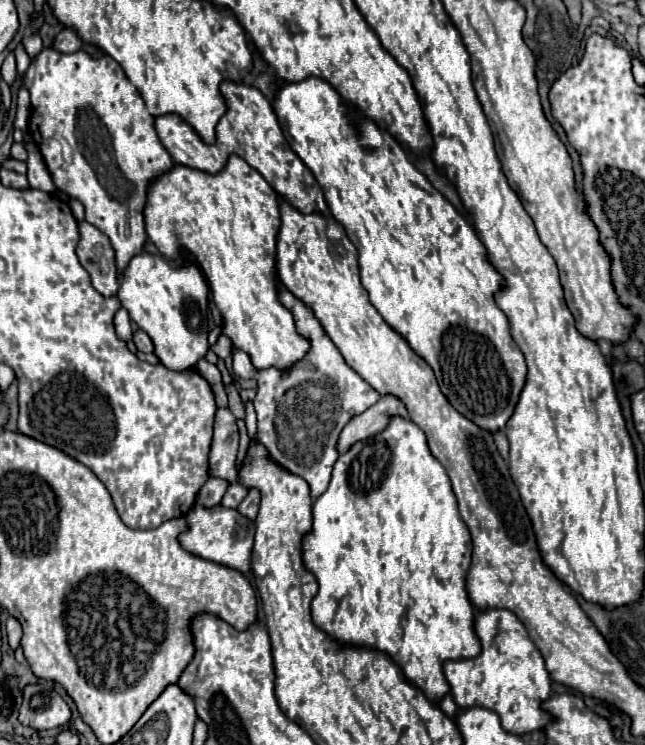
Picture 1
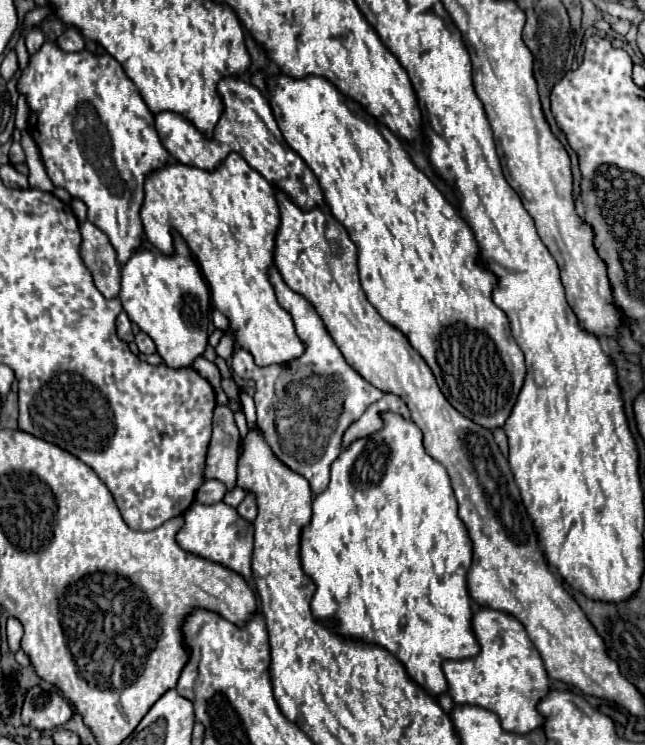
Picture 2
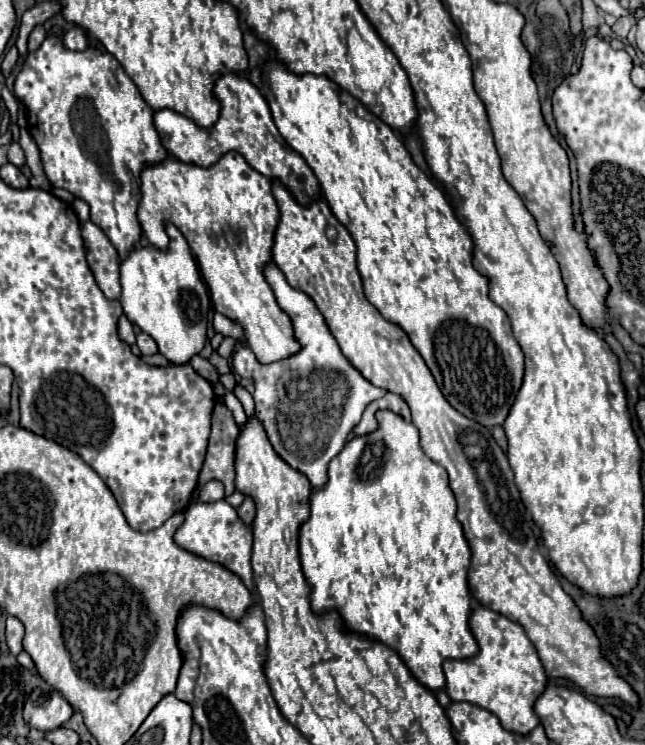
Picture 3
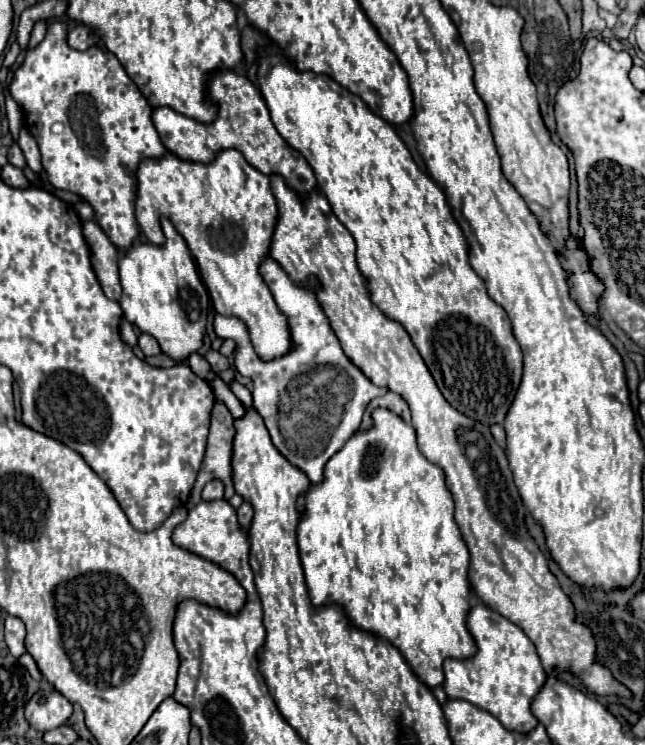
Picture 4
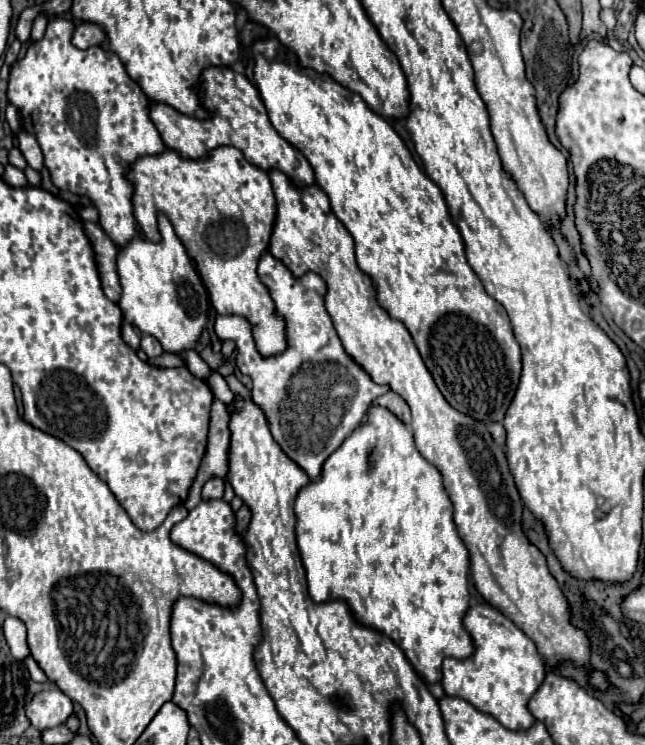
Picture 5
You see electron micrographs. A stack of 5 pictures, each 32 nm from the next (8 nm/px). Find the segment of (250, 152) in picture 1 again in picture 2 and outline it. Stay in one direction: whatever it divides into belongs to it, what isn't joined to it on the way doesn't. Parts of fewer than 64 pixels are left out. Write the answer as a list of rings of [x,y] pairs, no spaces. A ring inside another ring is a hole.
[[[234,76],[222,78],[216,84],[216,90],[218,90],[218,96],[222,98],[224,112],[212,132],[212,138],[206,138],[190,120],[186,120],[184,116],[176,112],[160,112],[154,116],[158,136],[164,148],[170,152],[170,156],[178,162],[184,162],[184,164],[190,164],[202,170],[214,170],[230,152],[238,152],[270,184],[286,192],[292,198],[292,202],[296,202],[302,210],[322,206],[324,196],[322,196],[322,190],[320,190],[320,184],[314,172],[286,144],[264,94],[250,82],[242,78],[234,78]]]

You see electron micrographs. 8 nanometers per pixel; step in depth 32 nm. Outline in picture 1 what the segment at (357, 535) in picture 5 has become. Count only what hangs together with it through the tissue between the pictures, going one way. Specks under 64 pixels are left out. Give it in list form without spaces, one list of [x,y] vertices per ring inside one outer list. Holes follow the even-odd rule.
[[[390,416],[388,426],[382,432],[378,432],[372,438],[356,442],[354,446],[350,446],[350,450],[340,454],[340,458],[336,460],[336,464],[332,468],[332,480],[330,480],[328,490],[322,496],[318,496],[312,504],[312,530],[304,536],[302,560],[304,560],[306,570],[310,574],[314,574],[314,578],[318,582],[318,594],[312,600],[314,624],[318,624],[326,634],[330,634],[340,644],[368,646],[368,648],[376,648],[376,650],[390,654],[394,658],[394,662],[402,666],[404,676],[416,688],[420,688],[430,700],[438,702],[450,690],[450,686],[444,678],[444,672],[442,672],[444,660],[470,658],[470,656],[478,656],[478,652],[480,652],[478,638],[474,636],[474,610],[472,610],[470,598],[466,594],[466,572],[470,568],[470,558],[472,558],[470,532],[458,514],[456,496],[452,492],[450,478],[448,478],[444,466],[434,456],[430,456],[426,436],[414,422],[404,420],[400,416]]]

